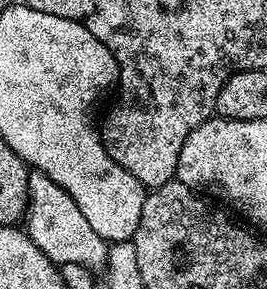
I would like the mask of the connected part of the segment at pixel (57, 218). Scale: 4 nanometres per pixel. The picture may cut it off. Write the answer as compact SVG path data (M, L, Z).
M32 171L28 177L26 230L34 241L34 245L38 245L38 249L42 249L42 253L46 253L46 257L50 257L57 265L81 263L96 273L99 272L99 267L101 270L107 264L109 244L98 233L94 233L94 228L90 226L90 221L86 221L82 209L78 209L74 197L70 197L70 193L66 193L66 189L62 189L62 185L54 185L54 181L50 181L50 177L46 177L40 171Z

